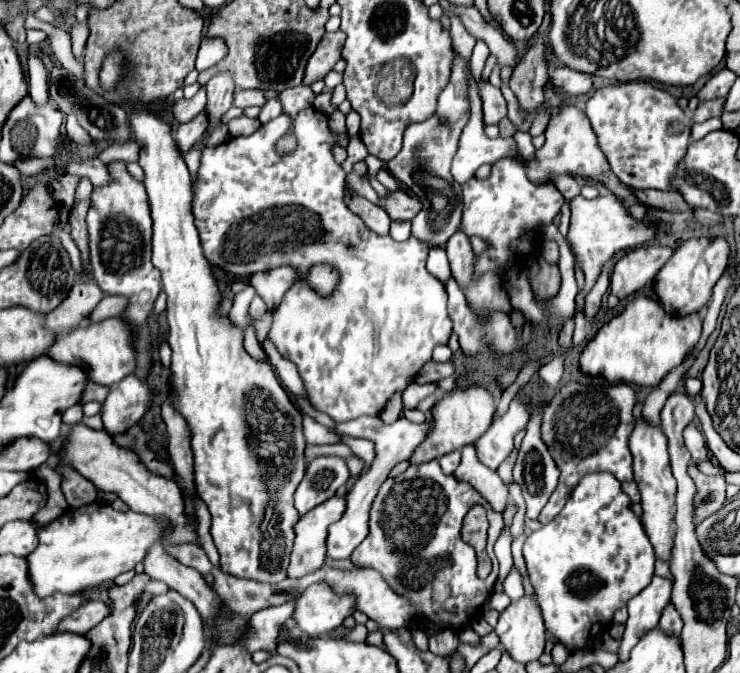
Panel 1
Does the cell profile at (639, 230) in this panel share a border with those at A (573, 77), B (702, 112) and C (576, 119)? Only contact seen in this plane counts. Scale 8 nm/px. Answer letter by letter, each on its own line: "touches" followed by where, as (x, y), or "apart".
A: apart
B: apart
C: touches (628, 210)

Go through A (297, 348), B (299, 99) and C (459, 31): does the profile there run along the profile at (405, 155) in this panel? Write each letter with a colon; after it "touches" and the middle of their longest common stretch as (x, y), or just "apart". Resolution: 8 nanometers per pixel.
A: touches (421, 240)
B: apart
C: touches (462, 55)

